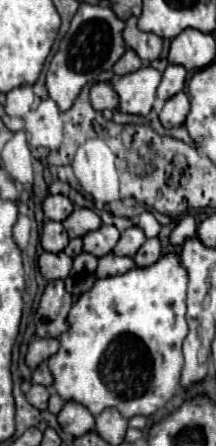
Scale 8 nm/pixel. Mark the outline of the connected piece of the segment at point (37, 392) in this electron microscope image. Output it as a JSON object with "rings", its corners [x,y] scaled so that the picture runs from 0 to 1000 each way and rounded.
{"rings":[[[148,861],[139,879],[120,883],[130,901],[139,901],[157,915],[176,915],[176,919],[213,919],[213,915],[222,915],[222,888],[231,888],[231,874],[204,870],[204,865],[185,865],[185,861]]]}

